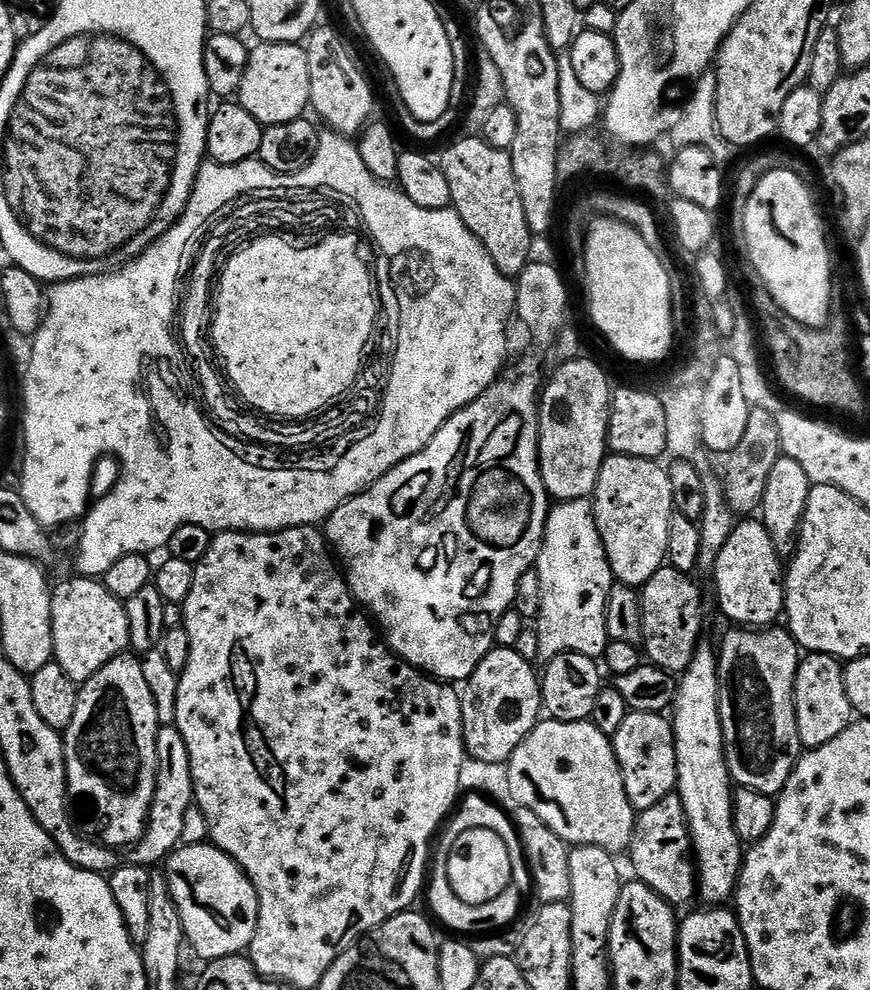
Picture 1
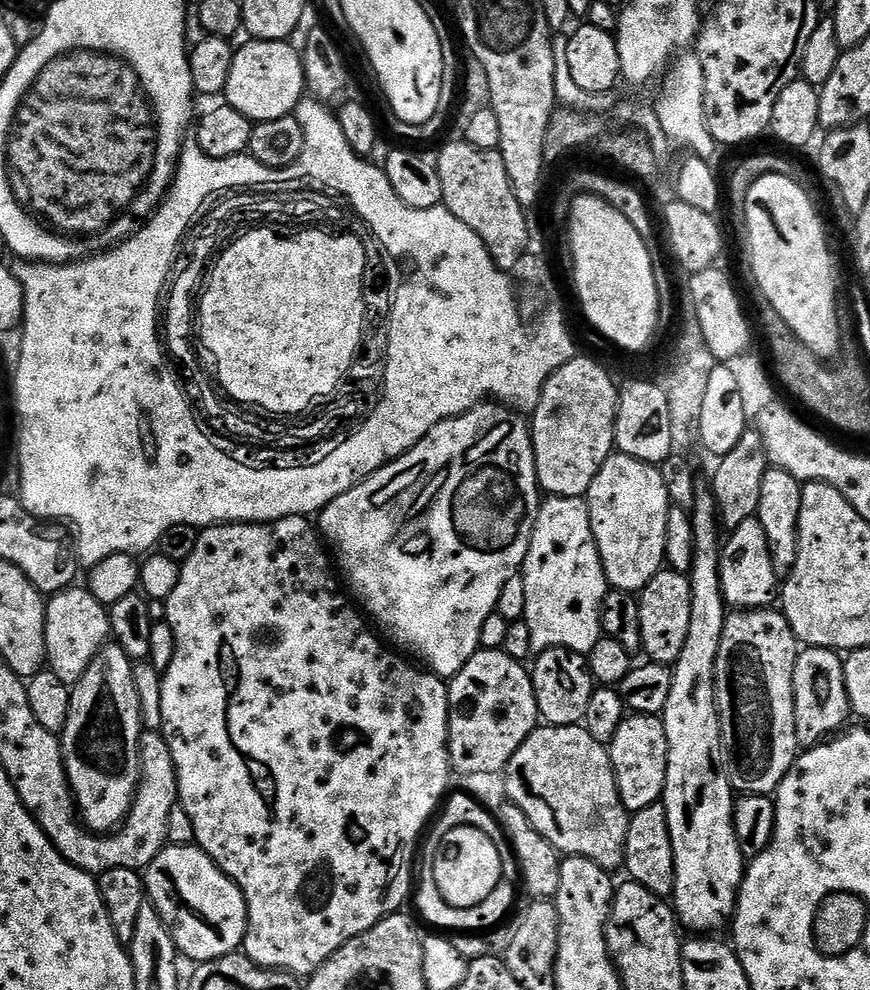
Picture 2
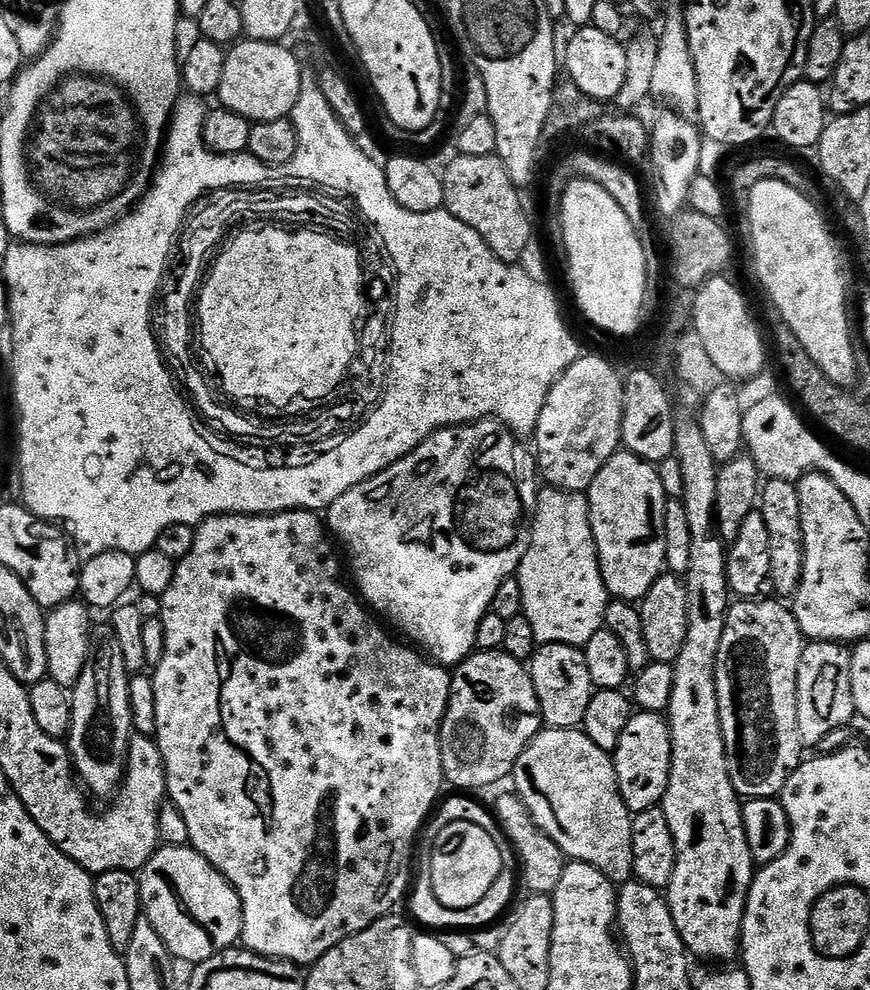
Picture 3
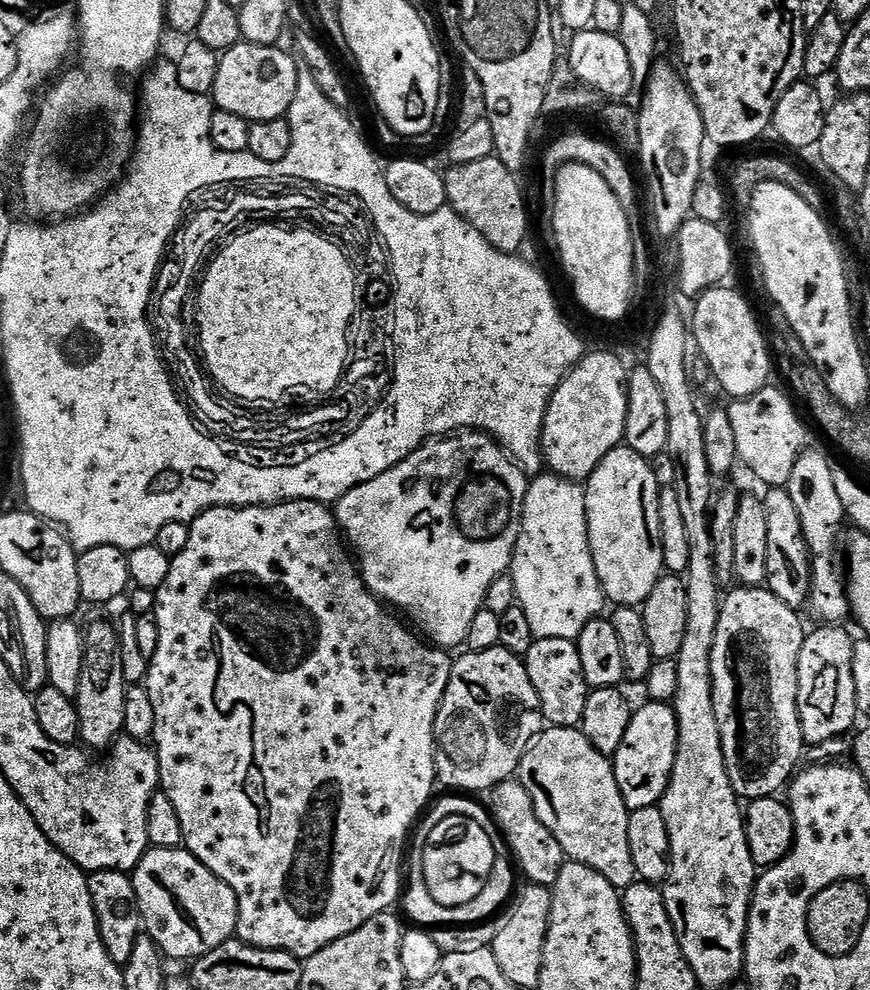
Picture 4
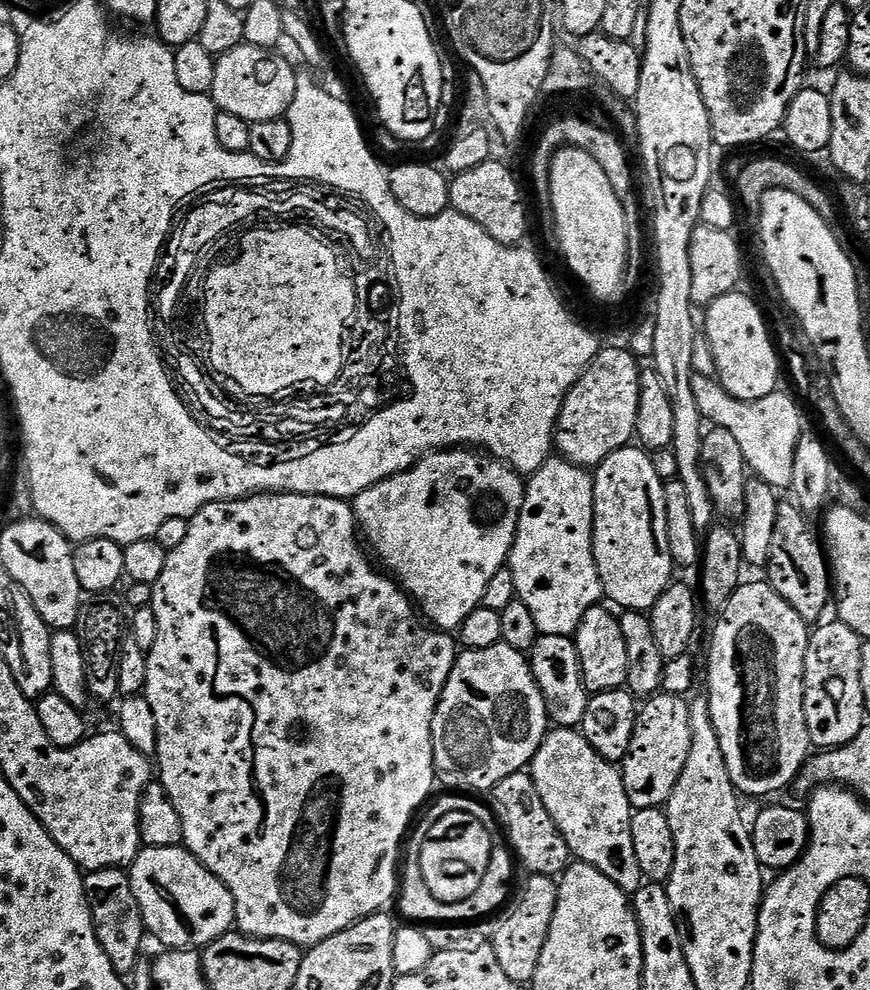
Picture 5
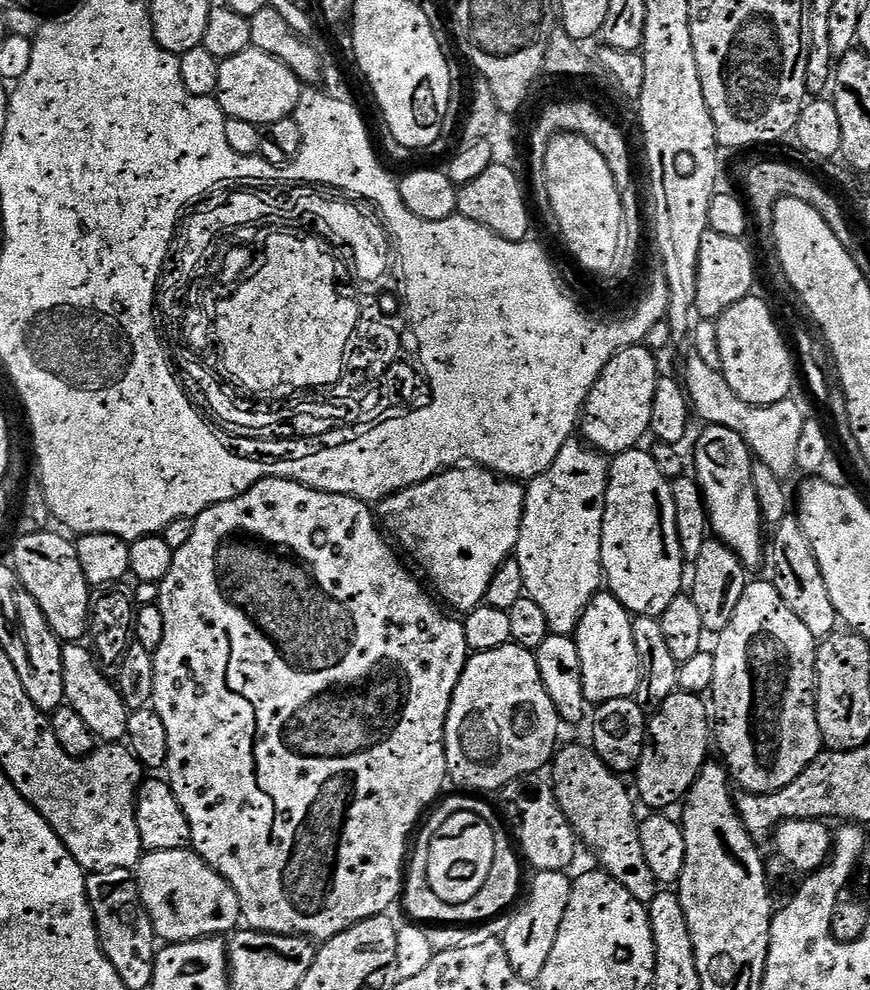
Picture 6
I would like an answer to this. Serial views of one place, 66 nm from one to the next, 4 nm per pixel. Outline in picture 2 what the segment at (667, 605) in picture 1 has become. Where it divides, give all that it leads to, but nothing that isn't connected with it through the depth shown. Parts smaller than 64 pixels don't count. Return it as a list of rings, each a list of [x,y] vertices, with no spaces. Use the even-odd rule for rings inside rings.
[[[662,570],[658,575],[651,580],[647,586],[645,586],[644,591],[639,593],[638,596],[640,602],[640,625],[642,626],[642,652],[651,663],[662,664],[665,666],[675,665],[676,659],[682,654],[682,646],[686,646],[686,633],[690,630],[690,602],[692,601],[692,581],[689,579],[685,573],[673,572],[671,570]]]

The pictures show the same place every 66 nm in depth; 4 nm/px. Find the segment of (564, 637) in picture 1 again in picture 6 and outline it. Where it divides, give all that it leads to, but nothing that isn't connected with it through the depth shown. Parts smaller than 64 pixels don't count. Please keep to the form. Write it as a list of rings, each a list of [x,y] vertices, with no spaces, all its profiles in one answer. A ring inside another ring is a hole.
[[[569,438],[558,450],[553,462],[539,476],[527,481],[524,511],[516,534],[514,563],[520,571],[520,583],[526,596],[542,610],[547,627],[557,636],[575,631],[585,605],[602,588],[600,570],[600,518],[604,491],[608,485],[609,461],[595,448],[579,439]]]

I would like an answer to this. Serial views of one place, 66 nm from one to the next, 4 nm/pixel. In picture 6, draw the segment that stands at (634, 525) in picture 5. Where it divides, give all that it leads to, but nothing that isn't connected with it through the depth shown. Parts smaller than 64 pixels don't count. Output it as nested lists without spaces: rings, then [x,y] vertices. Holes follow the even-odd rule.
[[[633,450],[623,452],[620,455],[613,455],[608,465],[608,485],[604,491],[604,503],[602,505],[602,515],[600,518],[600,570],[607,591],[611,592],[614,598],[618,598],[618,602],[628,613],[635,614],[636,616],[654,616],[659,618],[666,610],[666,606],[670,606],[670,602],[672,602],[676,596],[681,595],[682,585],[686,580],[686,557],[679,545],[670,541],[670,528],[666,525],[664,520],[663,494],[669,481],[659,472],[656,460],[652,456],[651,451],[640,451],[641,450]]]

